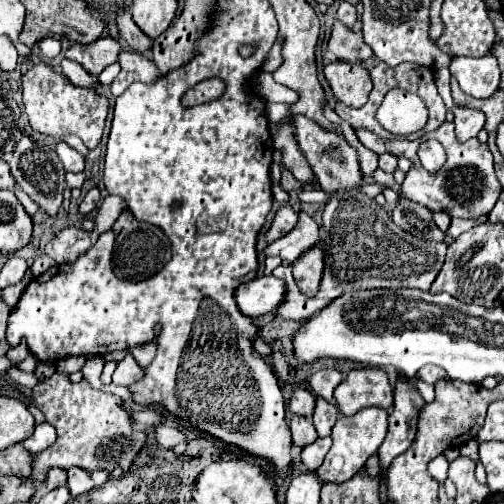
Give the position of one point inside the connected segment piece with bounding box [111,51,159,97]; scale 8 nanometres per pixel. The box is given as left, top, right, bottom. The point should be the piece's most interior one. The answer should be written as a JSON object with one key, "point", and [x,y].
{"point":[134,67]}

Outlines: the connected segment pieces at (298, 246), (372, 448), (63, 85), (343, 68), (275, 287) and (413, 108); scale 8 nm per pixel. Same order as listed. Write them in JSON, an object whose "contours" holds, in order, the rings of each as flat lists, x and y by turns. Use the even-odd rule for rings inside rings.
{"contours":[[[301,211,297,227,289,235,267,245,265,255,279,255,281,259,295,263,305,251,319,245,319,241,321,241,321,237,319,237,319,227,317,227,315,219]],[[369,407,361,409,353,417,339,417,337,423,331,429,333,445,323,461,323,465,317,469,317,475,323,483,343,483,349,481,363,465,365,461,377,453,383,439,387,435,387,411,381,407]],[[45,63,33,65,21,77,21,93,23,93,25,113,29,115,29,123,33,131,39,131,55,139,73,133,85,143,87,149,95,149,99,145,105,119,107,119,107,111,109,111,109,101,105,95,71,85,67,77,63,77,61,73,55,73]],[[341,61,325,65,323,75,337,101,349,107,361,107,367,103,371,93,371,77,365,67]],[[257,277,249,283,243,283,237,289,237,305,249,317,261,317,265,313,277,311,277,307,285,301,285,281,279,277]],[[391,89,375,117,387,131,395,135,411,135,423,129,427,115,427,107,419,95,403,89]]]}

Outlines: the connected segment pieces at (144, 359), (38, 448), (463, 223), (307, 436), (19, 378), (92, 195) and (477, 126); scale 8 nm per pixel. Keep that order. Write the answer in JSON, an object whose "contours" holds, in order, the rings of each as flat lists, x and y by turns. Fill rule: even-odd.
{"contours":[[[147,343,147,345,139,345,139,347,133,347,131,349,131,355,135,357,135,361,141,365,141,367,147,367,153,357,155,357,155,343]],[[41,423,41,425,35,425,35,433,23,441,23,447,31,455,37,455,47,447,51,447,53,443,55,443,55,427,49,423]],[[479,215,479,217,473,217,473,219,453,219,447,235,451,235,453,239,457,239,461,233,465,233,471,227,475,227,479,223,485,223,485,221,487,221,487,215]],[[299,415,291,417,291,433,293,433,293,443,297,447,305,447,317,439,317,431,313,427,313,421,299,417]],[[12,367,12,371,8,371,7,374,11,374,11,380,16,382,17,384,26,386,30,389,32,389,39,382,34,373,24,372,17,367]],[[93,187,93,189,85,195,85,199,81,201,81,205,79,205,79,213,81,213,83,217,87,217,87,215,97,207,97,203,99,203,99,189]],[[455,107,455,133,457,139,467,141,471,137,477,137,477,133,483,129,485,115,479,113,477,109,465,109,465,107]]]}

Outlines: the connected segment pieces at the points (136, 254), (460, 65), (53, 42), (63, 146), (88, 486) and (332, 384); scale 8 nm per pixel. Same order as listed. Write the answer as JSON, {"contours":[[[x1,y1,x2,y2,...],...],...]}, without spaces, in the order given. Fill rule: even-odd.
{"contours":[[[125,209,119,215,119,219,113,225,113,231,117,235,117,243,115,243,115,251,113,251,115,253,113,263,115,263,117,275,121,275,123,279,141,281,145,277,151,277,157,271,161,271,161,267,165,267,165,263,171,259,169,241,165,239,161,229,155,225,149,225,149,223,135,221,129,209]],[[491,53,477,59,457,57,451,61,449,71,459,81,461,89,475,99,487,99,499,87,501,73,497,67,497,59]],[[55,37,43,39,41,43,37,43,37,47,39,47,41,55,43,55,43,57,47,57,47,59,55,59,55,57,57,57,57,55,63,51,61,41,59,41,59,39,55,39]],[[57,141,57,143,55,143,55,153,59,155,65,171,73,171,73,173,83,171,83,167,85,167,85,157,83,157,79,151,75,151,73,147,69,147,67,143]],[[71,467,69,471,69,481,67,481,67,487,71,491,73,497,81,495,81,493,87,493,93,489,93,479,89,475,87,469,81,469,81,467]],[[321,369,321,371,315,371,311,375,309,385,315,391,315,395,331,401,333,399,333,389,341,383,341,379,343,379,341,371,337,371,337,369]]]}

